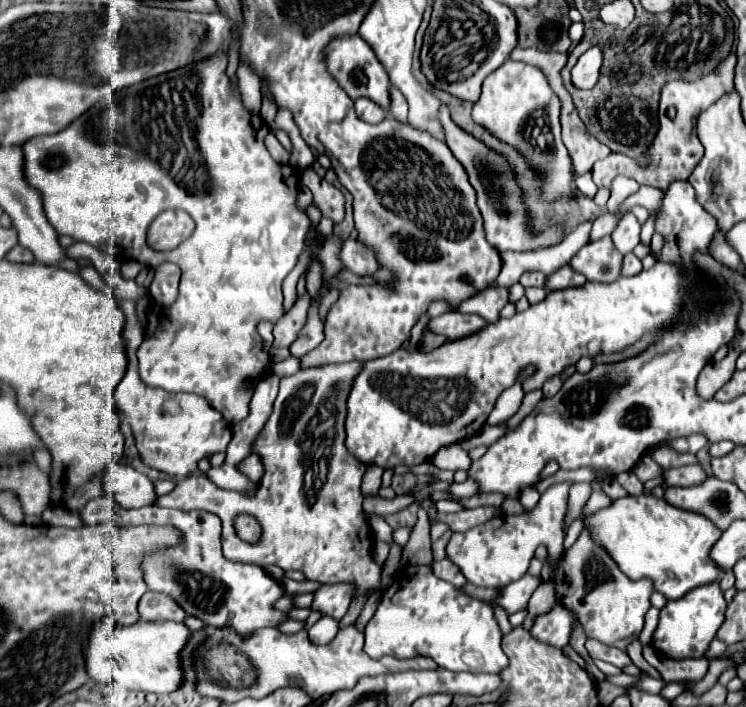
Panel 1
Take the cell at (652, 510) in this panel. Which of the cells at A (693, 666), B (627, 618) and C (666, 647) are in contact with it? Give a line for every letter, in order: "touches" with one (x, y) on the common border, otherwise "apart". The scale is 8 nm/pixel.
A: apart
B: touches (616, 562)
C: touches (692, 589)

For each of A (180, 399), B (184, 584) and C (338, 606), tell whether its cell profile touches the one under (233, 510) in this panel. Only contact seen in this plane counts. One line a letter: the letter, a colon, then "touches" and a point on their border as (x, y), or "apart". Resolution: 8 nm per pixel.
A: touches (189, 474)
B: touches (221, 532)
C: touches (343, 582)

